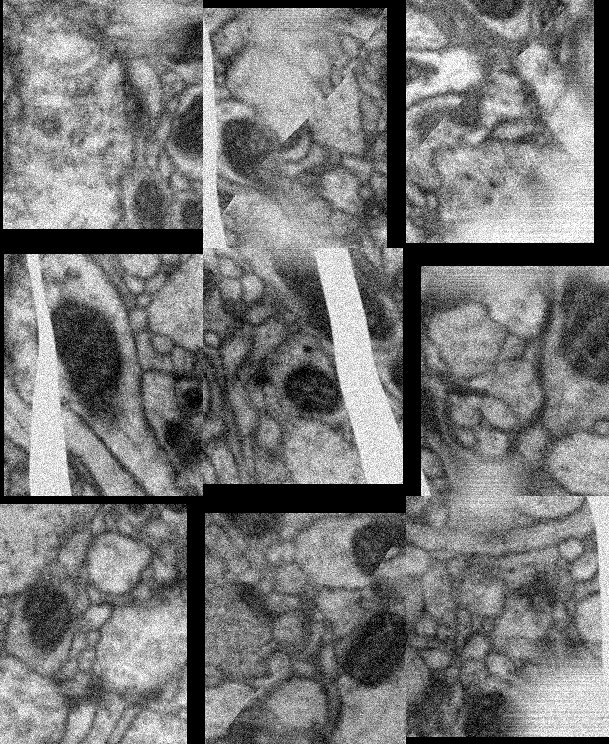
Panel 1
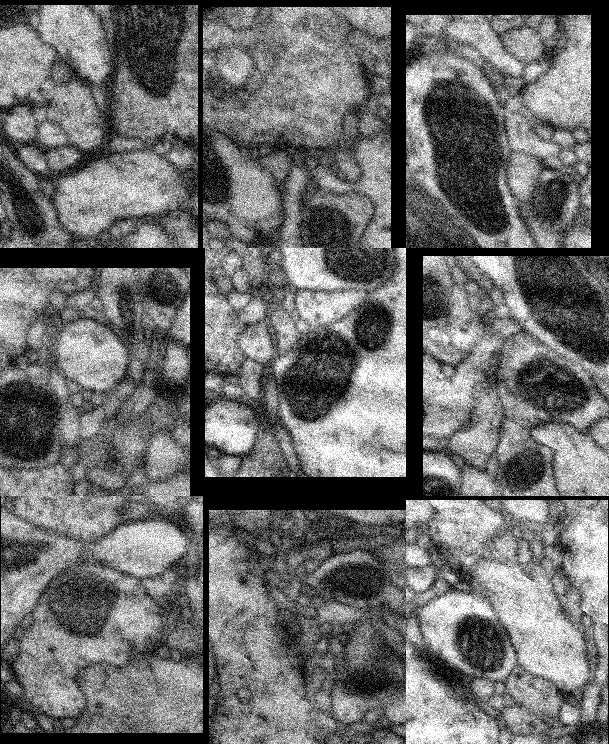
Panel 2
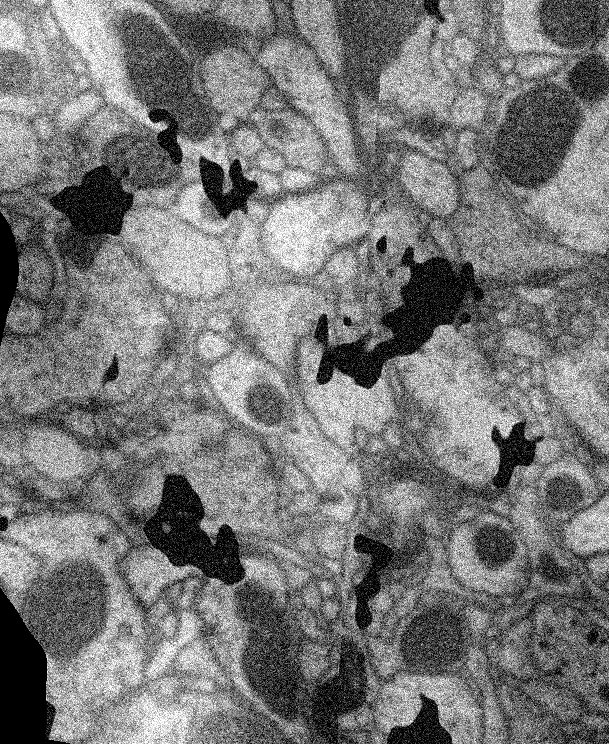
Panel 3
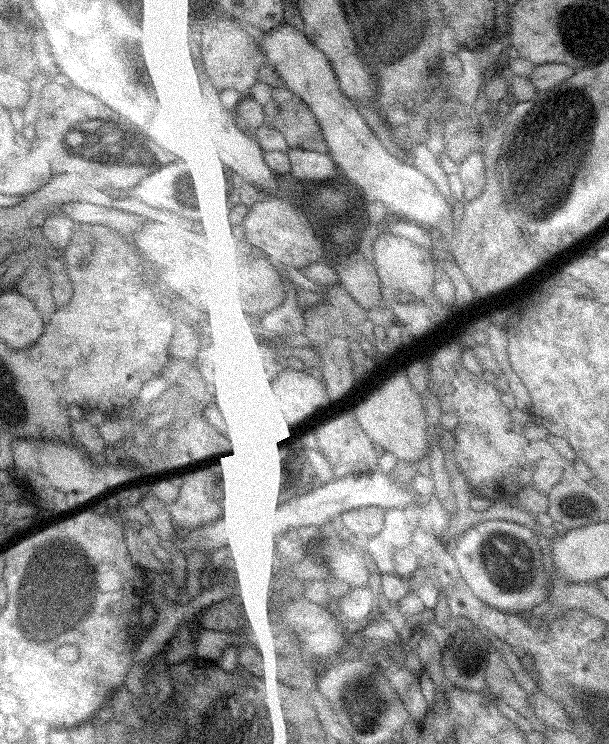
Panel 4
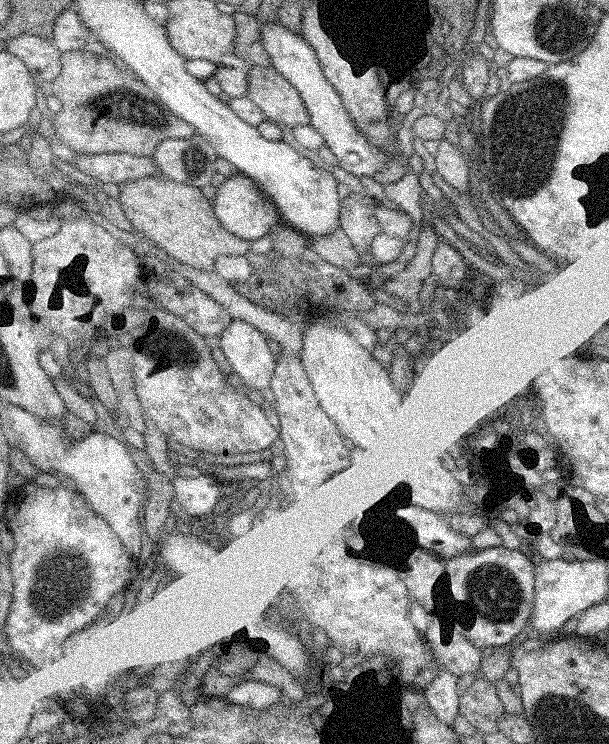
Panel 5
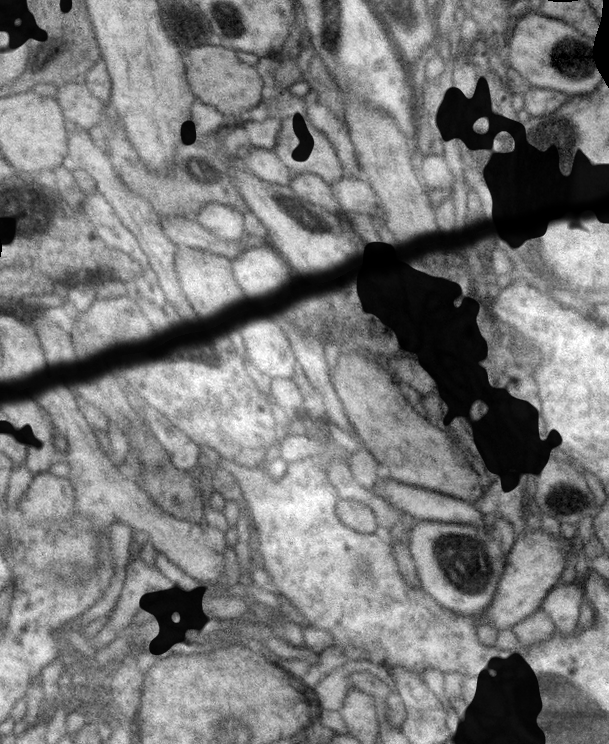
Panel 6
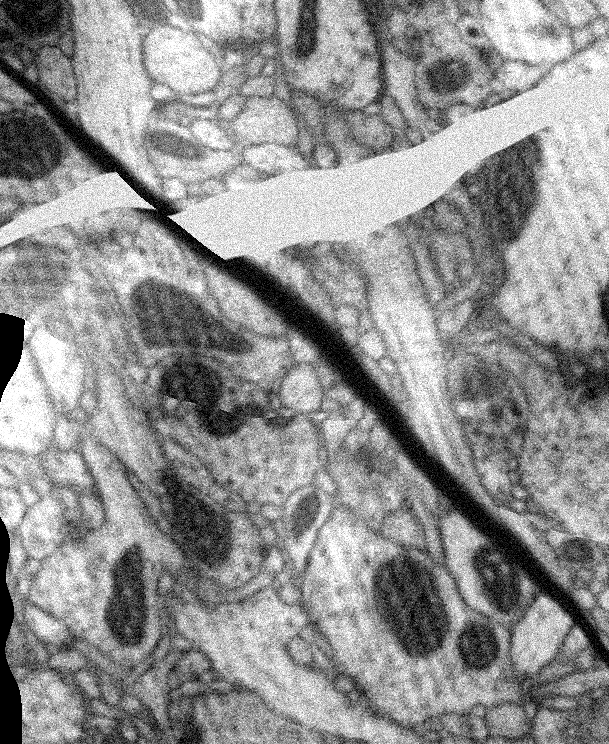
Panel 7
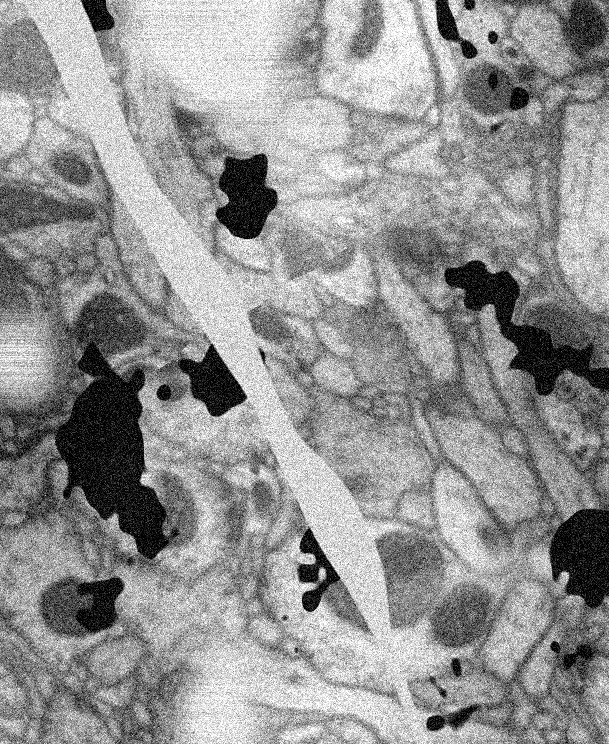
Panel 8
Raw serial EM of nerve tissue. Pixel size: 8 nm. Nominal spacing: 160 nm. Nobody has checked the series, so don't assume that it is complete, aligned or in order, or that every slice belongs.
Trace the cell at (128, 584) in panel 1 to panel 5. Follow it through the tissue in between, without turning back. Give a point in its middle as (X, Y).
(488, 594)

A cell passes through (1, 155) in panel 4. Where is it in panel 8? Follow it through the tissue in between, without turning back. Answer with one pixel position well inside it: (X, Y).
(0, 125)

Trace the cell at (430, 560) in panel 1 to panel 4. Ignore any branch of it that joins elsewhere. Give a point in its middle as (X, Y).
(18, 322)

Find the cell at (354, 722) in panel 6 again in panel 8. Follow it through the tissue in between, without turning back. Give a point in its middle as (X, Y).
(360, 742)

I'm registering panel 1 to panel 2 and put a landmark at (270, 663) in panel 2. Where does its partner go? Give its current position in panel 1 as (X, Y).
(108, 124)

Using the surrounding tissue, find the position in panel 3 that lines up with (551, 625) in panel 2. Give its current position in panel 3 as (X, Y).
(335, 384)

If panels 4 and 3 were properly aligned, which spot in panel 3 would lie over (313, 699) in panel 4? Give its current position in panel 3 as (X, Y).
(289, 720)

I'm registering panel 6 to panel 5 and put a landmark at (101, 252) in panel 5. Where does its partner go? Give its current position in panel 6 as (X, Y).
(134, 324)

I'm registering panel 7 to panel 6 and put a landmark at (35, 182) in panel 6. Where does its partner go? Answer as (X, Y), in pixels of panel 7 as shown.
(20, 120)

